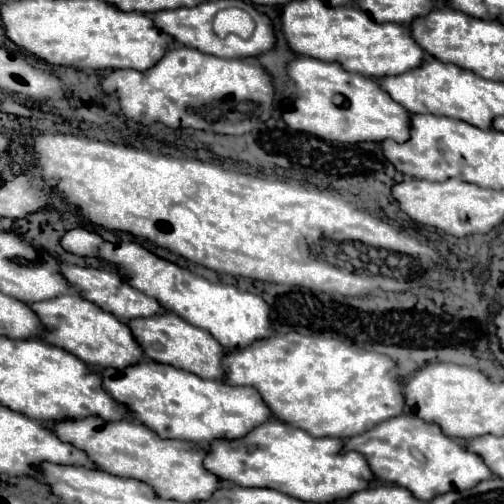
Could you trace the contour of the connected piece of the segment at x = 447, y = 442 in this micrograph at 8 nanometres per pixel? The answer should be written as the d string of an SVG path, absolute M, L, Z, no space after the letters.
M399 415L381 421L373 429L355 435L343 443L341 453L357 451L361 453L377 481L393 483L405 487L419 501L429 501L441 493L471 489L477 481L485 481L491 477L489 469L475 453L467 453L457 439L451 439L441 433L437 425L429 425L411 415Z

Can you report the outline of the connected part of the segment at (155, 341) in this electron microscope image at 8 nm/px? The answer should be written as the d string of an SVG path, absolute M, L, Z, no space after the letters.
M165 311L165 313L153 315L153 317L131 319L131 321L127 321L127 325L147 359L195 373L203 379L221 379L225 375L223 365L221 365L221 357L225 355L223 347L207 331L189 325L179 315Z

